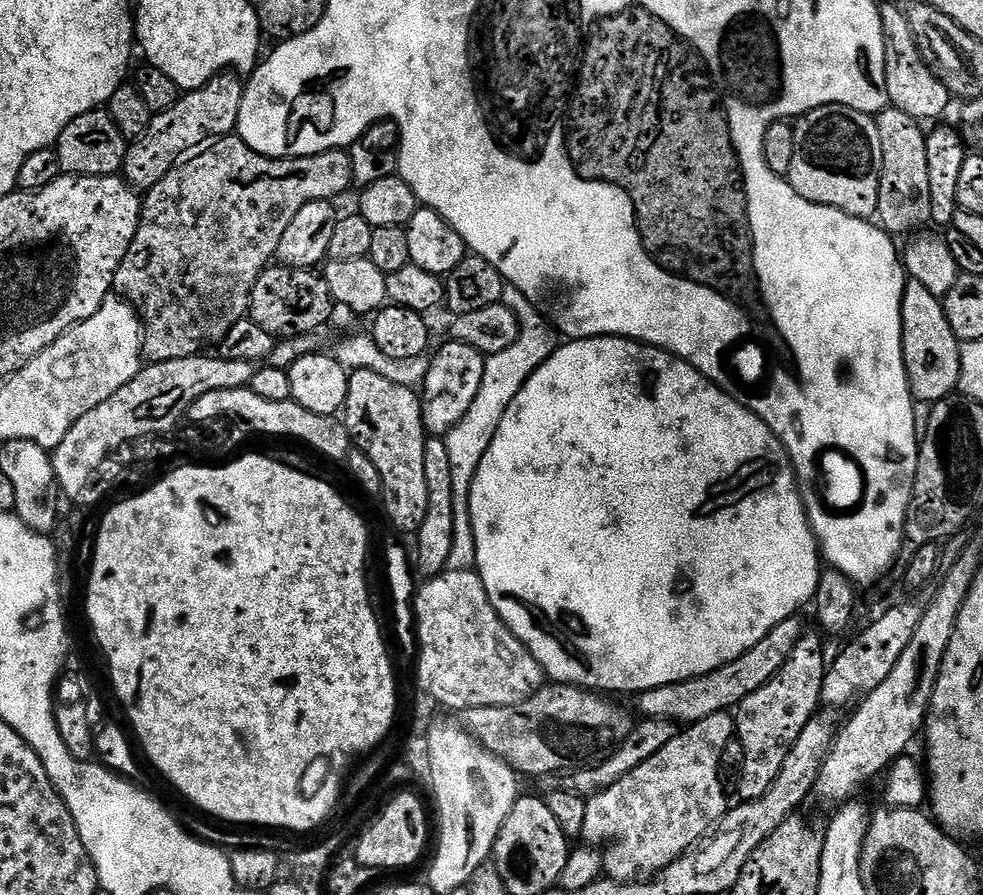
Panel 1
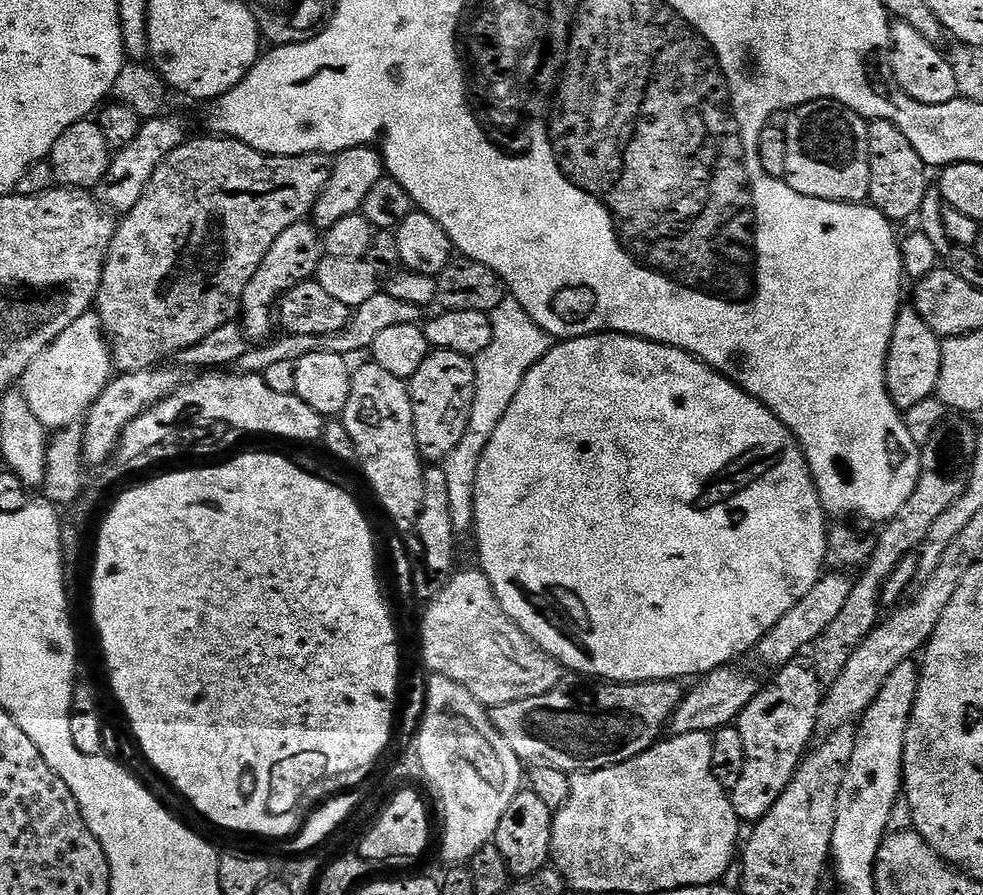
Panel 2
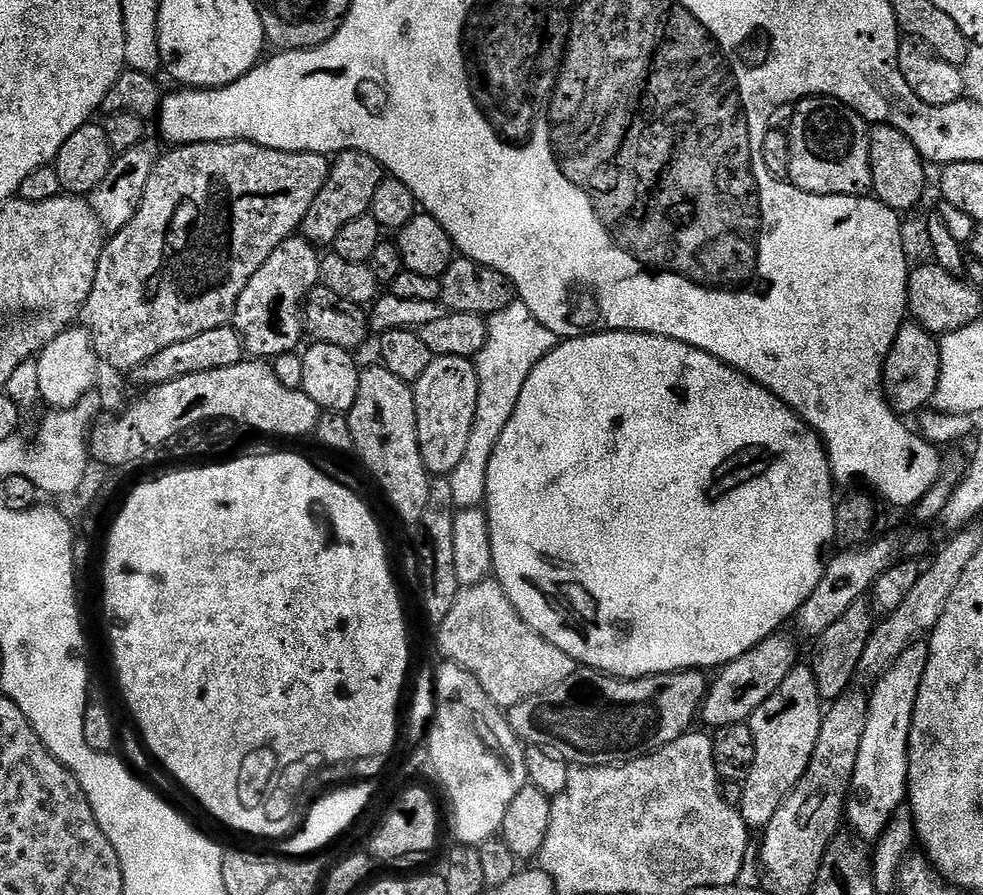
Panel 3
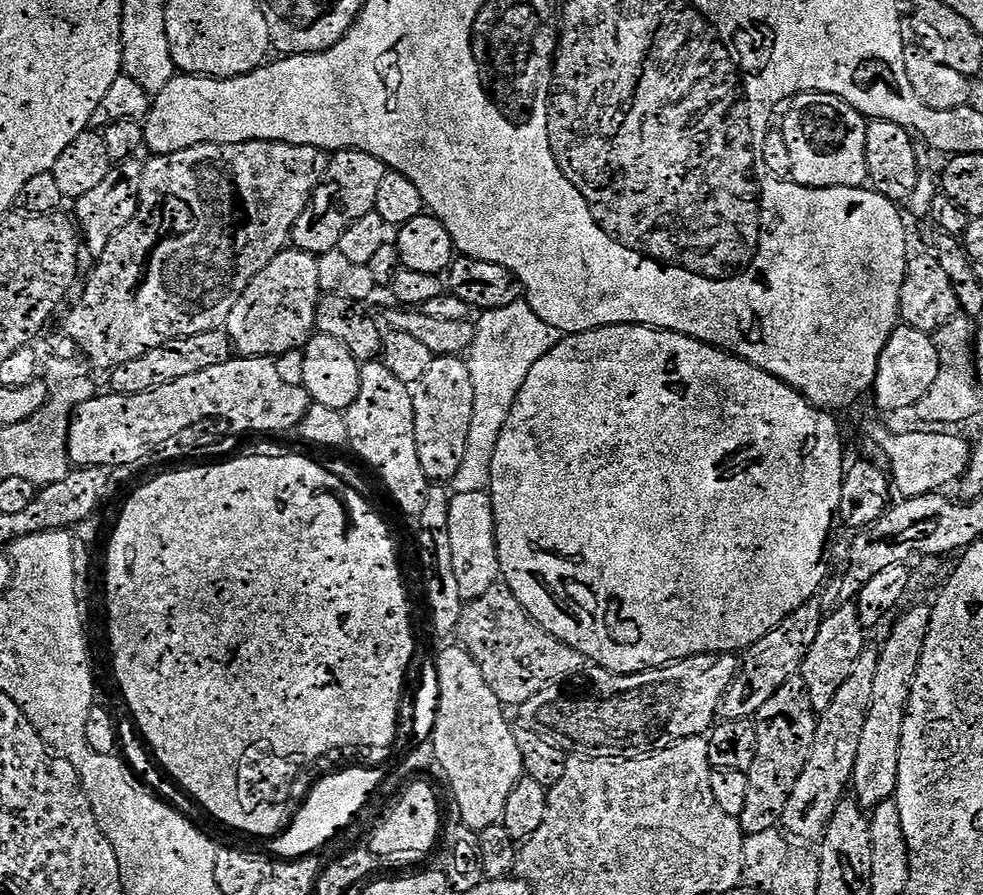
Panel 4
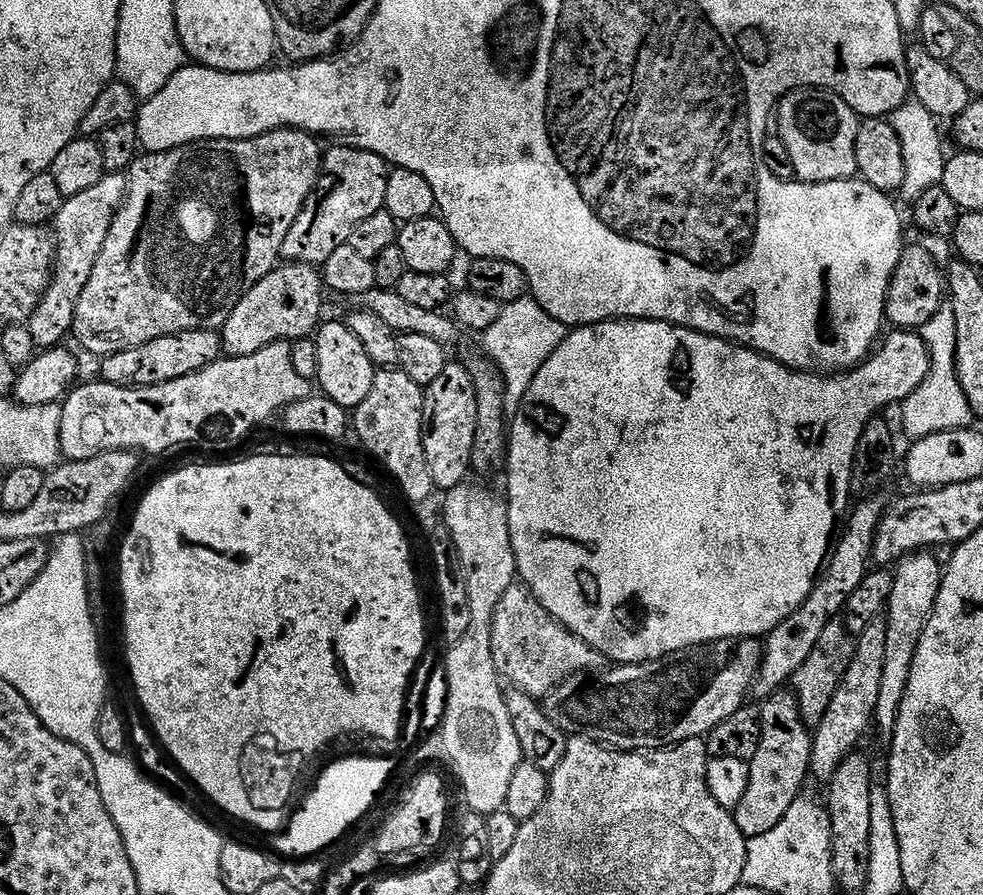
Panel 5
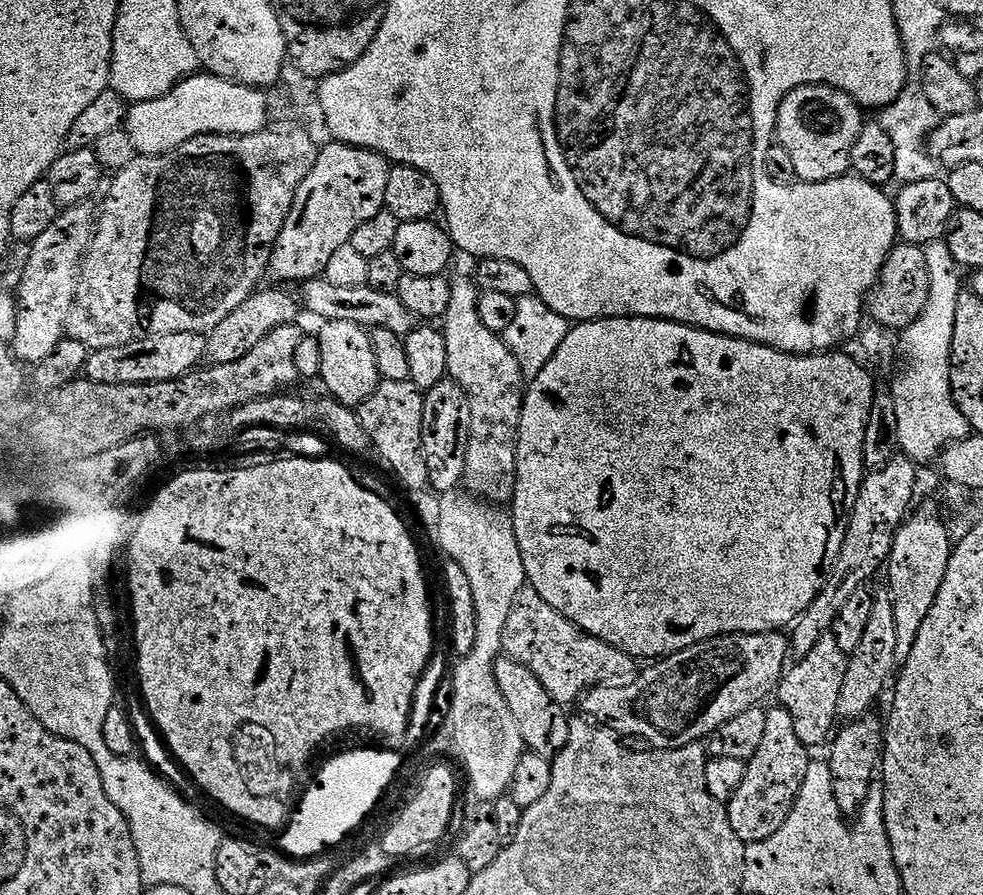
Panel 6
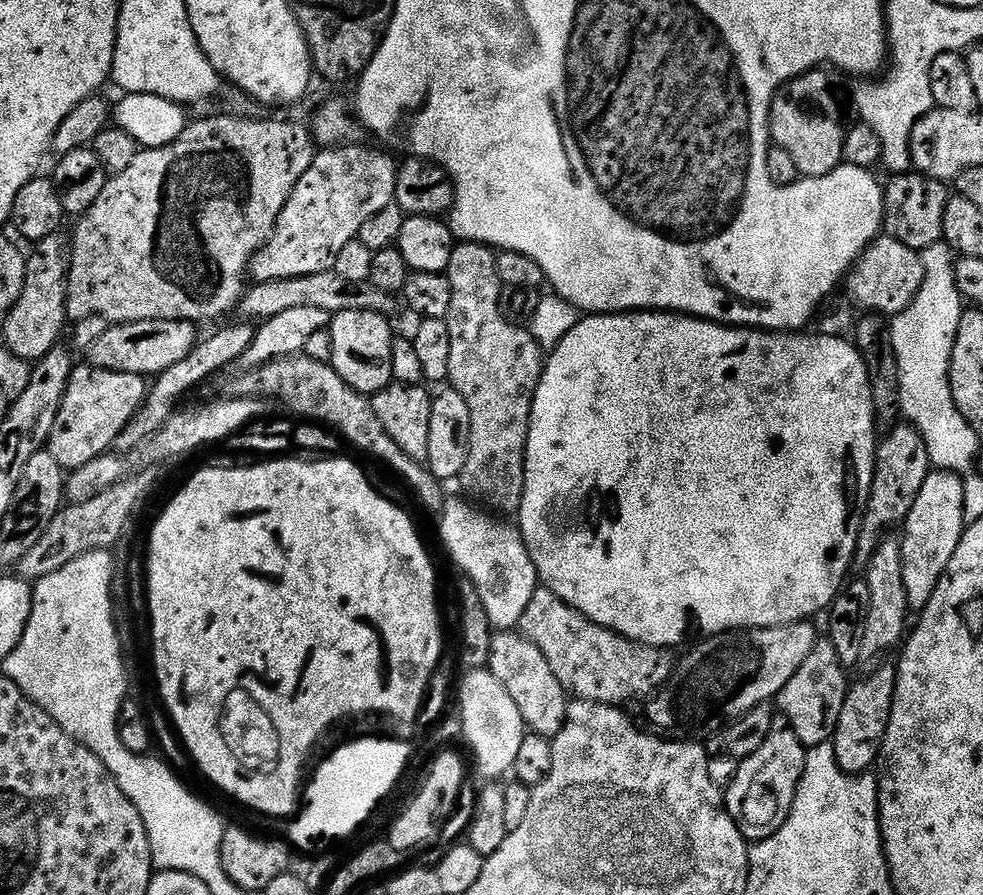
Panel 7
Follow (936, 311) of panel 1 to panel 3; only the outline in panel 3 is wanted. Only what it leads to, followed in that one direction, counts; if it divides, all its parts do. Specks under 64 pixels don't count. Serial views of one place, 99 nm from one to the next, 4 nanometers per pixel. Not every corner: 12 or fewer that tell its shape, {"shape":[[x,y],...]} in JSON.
{"shape":[[915,322],[884,357],[897,413],[919,413],[940,377],[940,345]]}

